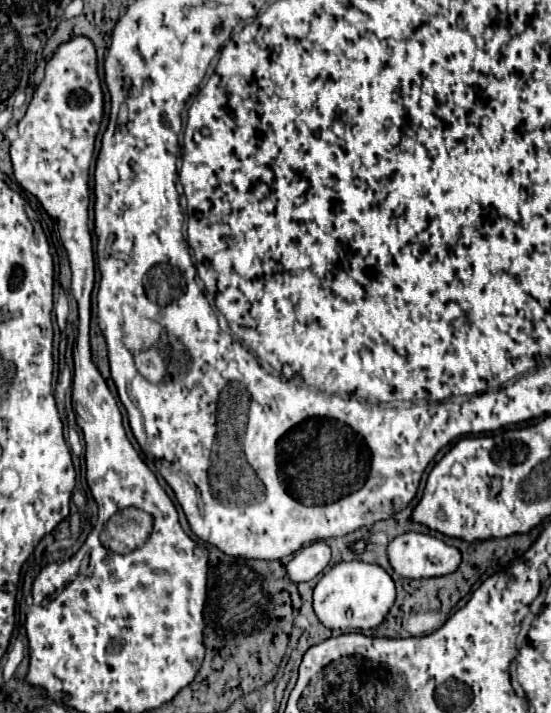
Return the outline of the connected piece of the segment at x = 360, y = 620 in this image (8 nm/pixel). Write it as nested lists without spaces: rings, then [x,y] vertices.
[[[346,561],[332,567],[314,587],[314,611],[328,629],[366,631],[378,627],[396,599],[394,579],[374,563]]]

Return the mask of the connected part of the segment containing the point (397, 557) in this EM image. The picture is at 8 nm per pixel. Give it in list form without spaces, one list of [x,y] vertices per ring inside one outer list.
[[[406,531],[396,539],[392,539],[392,543],[388,545],[388,559],[398,575],[406,579],[428,579],[428,577],[442,577],[454,573],[462,561],[462,555],[456,547],[444,543],[434,535]]]

